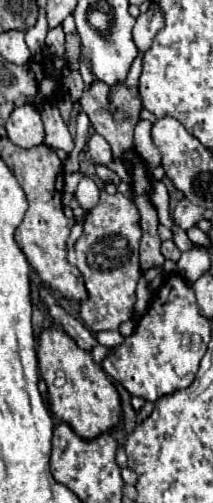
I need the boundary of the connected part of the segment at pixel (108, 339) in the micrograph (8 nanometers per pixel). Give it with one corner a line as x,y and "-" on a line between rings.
103,331
103,333
97,333
97,341
105,347
117,347
123,343
123,337
119,331

